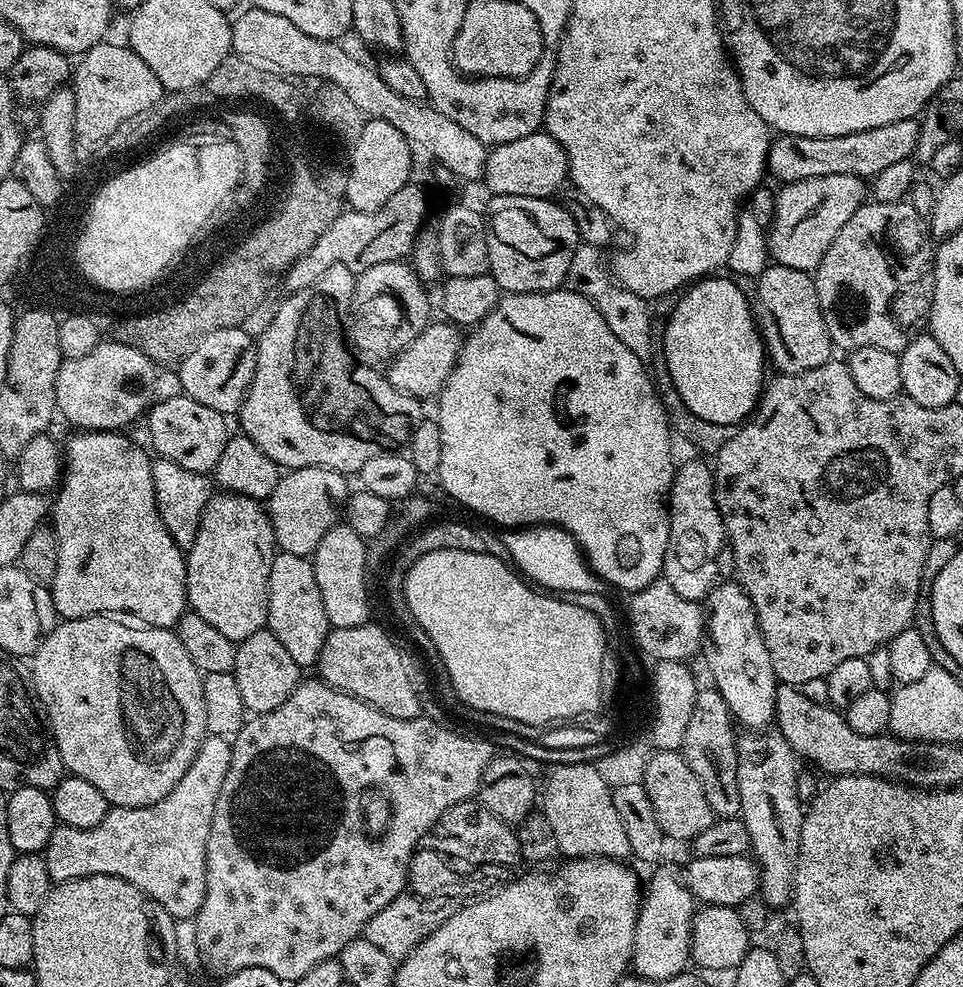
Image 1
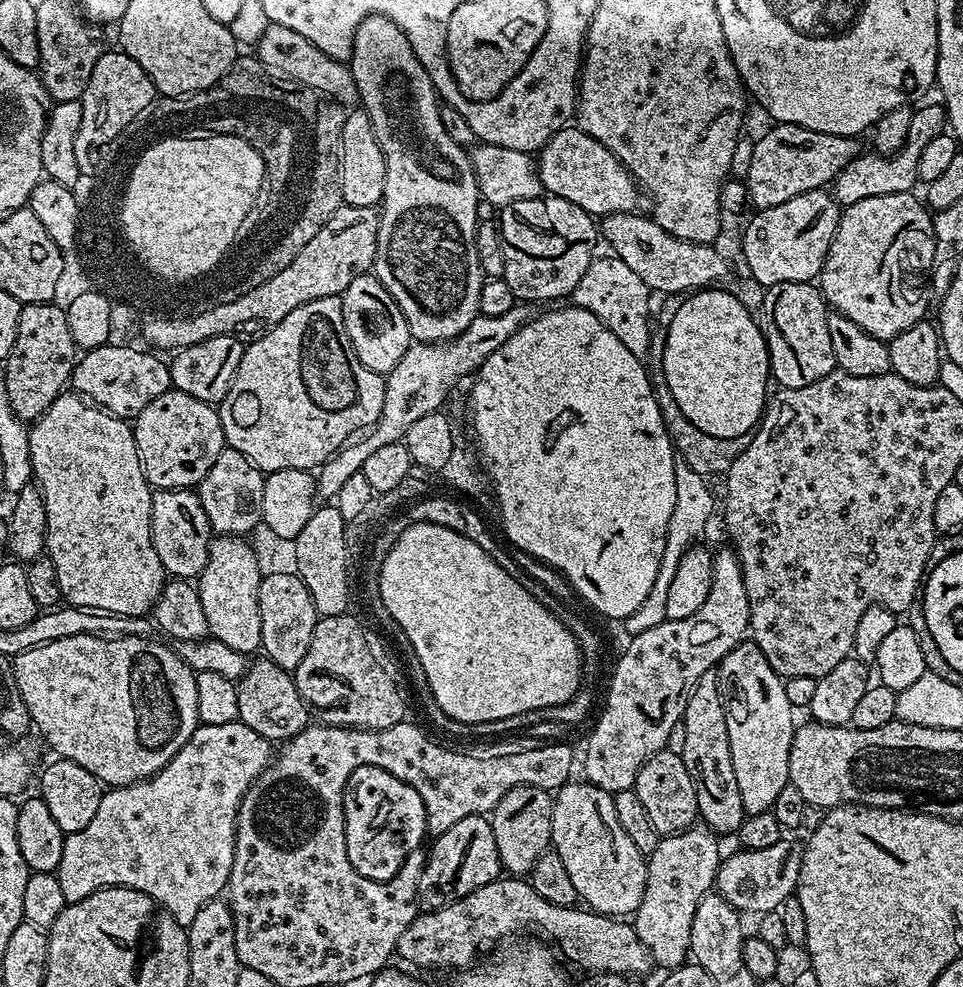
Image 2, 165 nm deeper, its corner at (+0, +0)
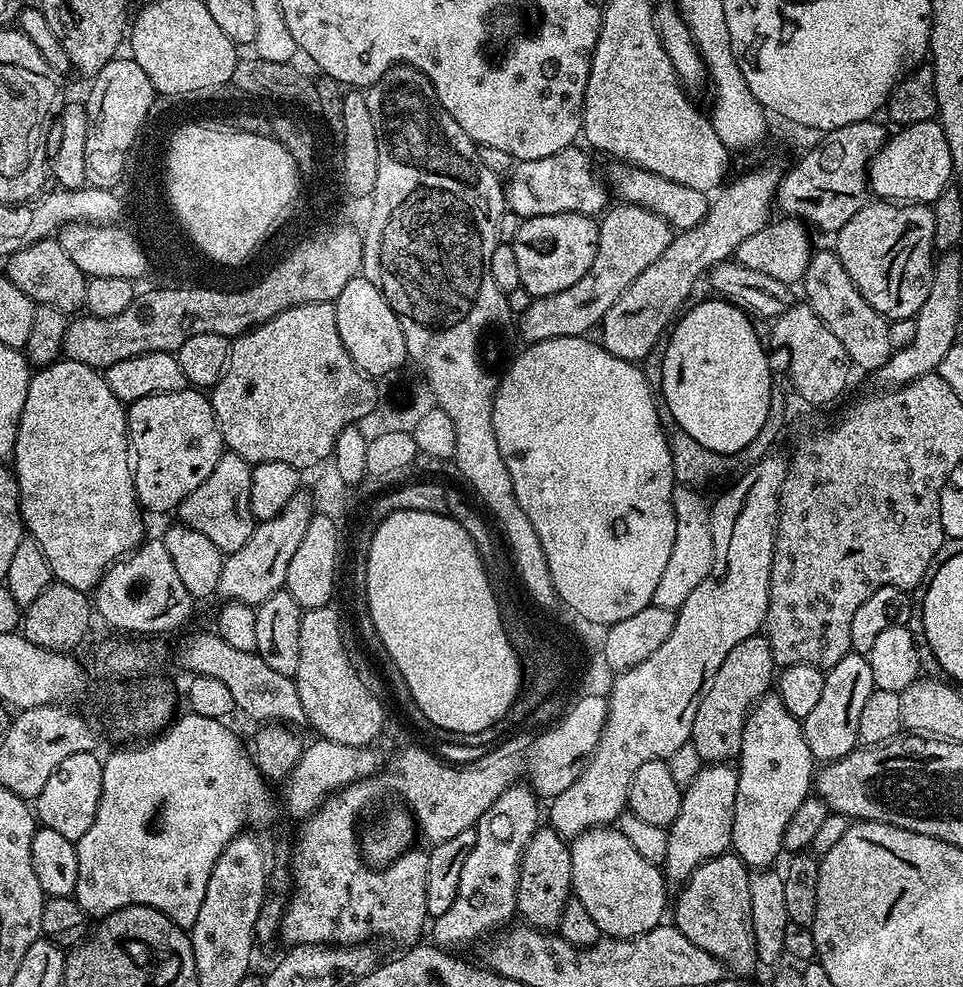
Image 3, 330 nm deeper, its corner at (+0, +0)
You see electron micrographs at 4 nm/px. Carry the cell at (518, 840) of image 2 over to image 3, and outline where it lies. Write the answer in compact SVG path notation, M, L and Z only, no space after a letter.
M550 826L537 828L522 854L518 874L516 910L527 927L541 930L559 929L562 910L573 895L572 850L565 837L559 836Z

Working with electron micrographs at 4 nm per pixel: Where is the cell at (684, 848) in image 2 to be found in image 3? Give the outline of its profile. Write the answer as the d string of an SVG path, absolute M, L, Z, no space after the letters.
M731 763L704 764L698 778L683 789L678 818L668 829L669 845L662 871L669 881L683 882L702 862L725 855L732 847L734 806L738 795L738 771Z

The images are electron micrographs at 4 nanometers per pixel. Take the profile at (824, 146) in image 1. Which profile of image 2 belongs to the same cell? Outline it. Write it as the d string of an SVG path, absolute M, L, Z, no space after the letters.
M793 124L771 125L772 129L753 143L750 172L746 179L748 198L757 209L778 206L798 194L827 189L836 176L850 162L861 155L860 140L855 136L822 134L818 130L806 130Z

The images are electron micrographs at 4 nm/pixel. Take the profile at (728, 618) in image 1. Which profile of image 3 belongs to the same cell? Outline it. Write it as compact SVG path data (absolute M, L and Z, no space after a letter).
M765 694L753 704L742 730L731 851L752 870L774 865L776 855L781 855L786 826L794 818L794 810L802 806L813 788L814 761L810 746L806 746L803 723L782 706L779 696Z

